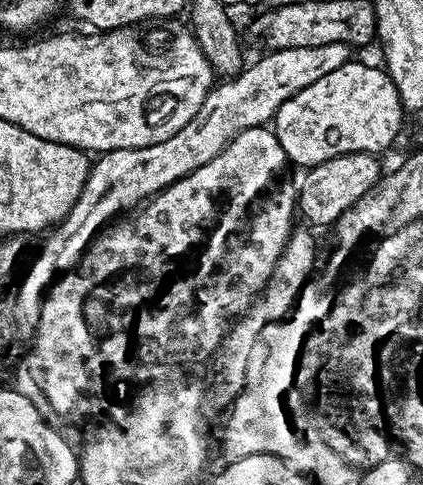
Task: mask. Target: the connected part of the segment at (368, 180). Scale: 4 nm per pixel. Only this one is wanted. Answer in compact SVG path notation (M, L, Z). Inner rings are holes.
M344 154L338 158L327 160L323 164L312 167L305 178L305 183L299 186L299 210L305 213L310 227L332 227L353 205L364 198L378 185L382 177L378 155L375 154Z

